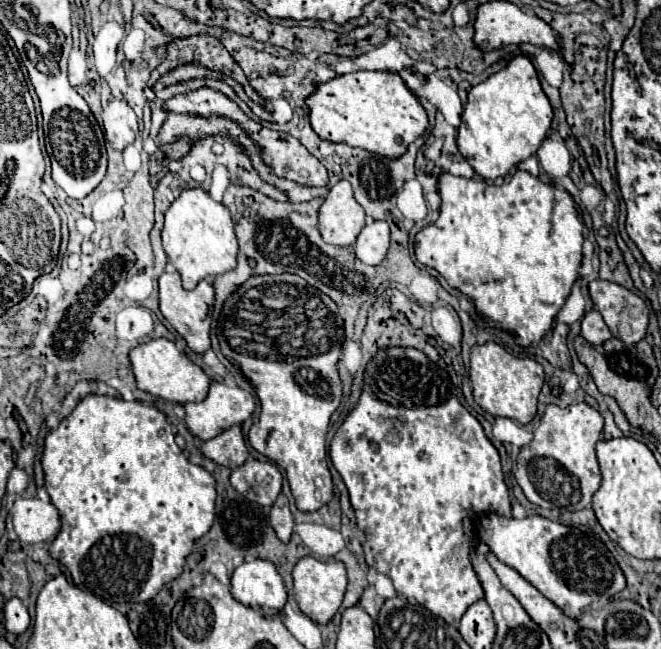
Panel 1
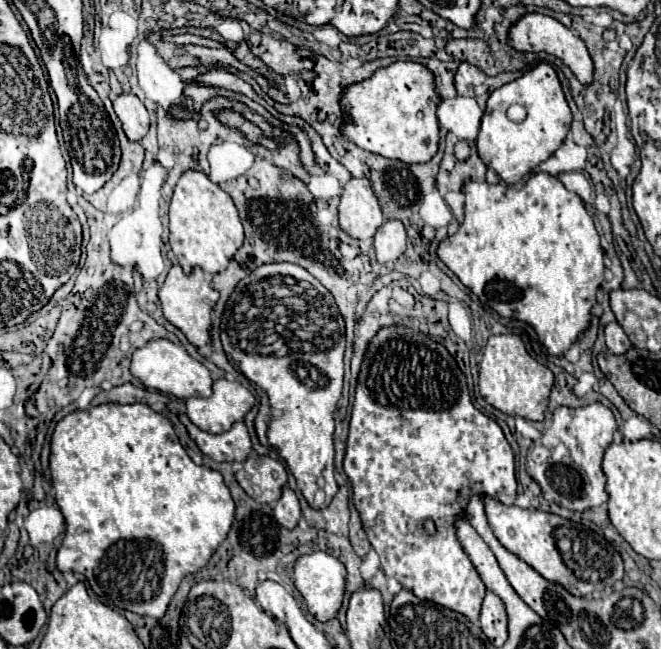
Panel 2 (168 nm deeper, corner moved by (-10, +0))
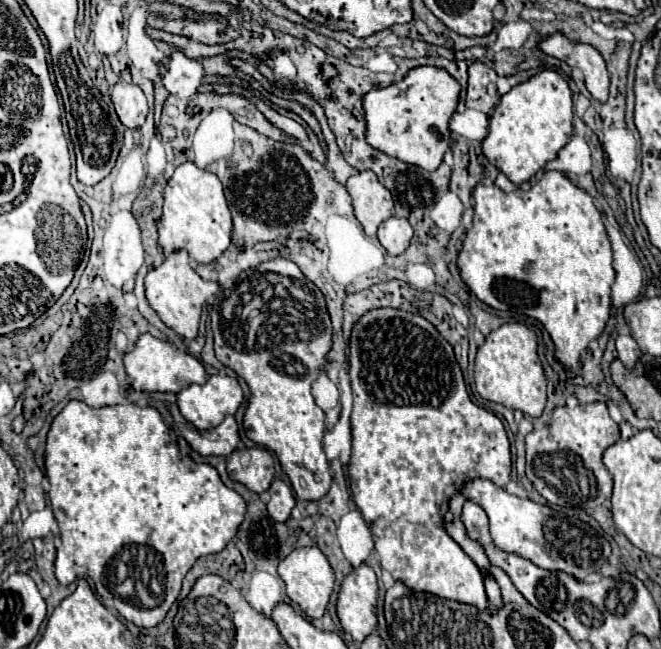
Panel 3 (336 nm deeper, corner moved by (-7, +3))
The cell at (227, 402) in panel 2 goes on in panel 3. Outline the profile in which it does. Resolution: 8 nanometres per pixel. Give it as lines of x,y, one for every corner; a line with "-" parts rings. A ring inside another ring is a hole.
213,374
205,384
191,384
177,394
179,412
199,430
215,428
227,414
235,414
243,402
243,390
237,378

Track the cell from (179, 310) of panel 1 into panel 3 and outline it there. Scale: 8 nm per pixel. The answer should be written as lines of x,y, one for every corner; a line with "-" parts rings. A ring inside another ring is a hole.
173,250
163,260
163,264
159,264
157,268
151,268
145,276
145,296
151,308
157,312
157,316
163,320
165,326
169,326
179,336
189,338
189,340
197,336
203,302
209,296
215,296
219,288
221,286
217,282
205,282
197,276
197,272
189,264
189,256
185,250

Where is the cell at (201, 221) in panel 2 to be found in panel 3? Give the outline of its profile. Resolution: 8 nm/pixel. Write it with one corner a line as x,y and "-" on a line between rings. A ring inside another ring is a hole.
191,160
175,168
163,190
163,214
157,222
159,246
165,254
175,248
185,248
189,256
201,264
215,262
231,244
231,212
223,196
219,178
207,170
197,168

